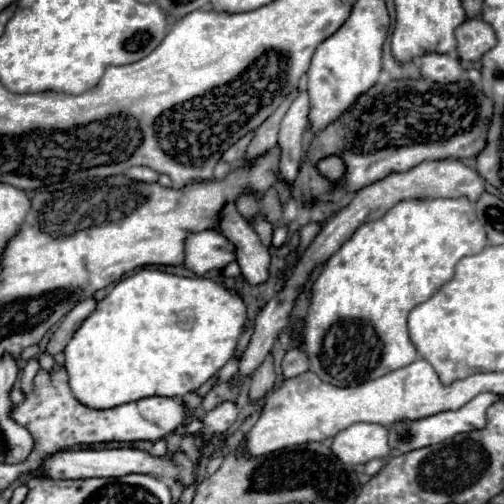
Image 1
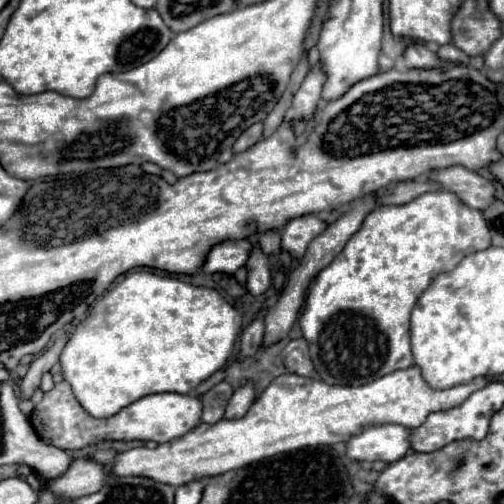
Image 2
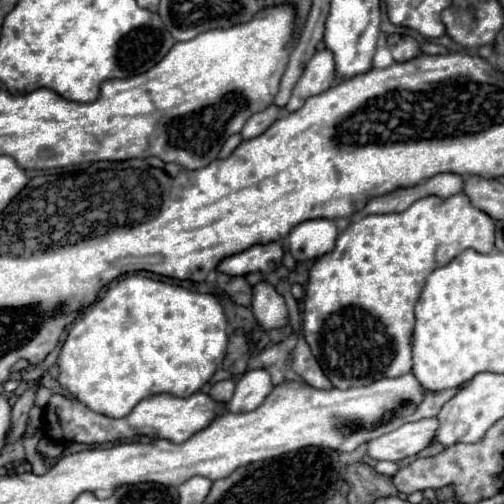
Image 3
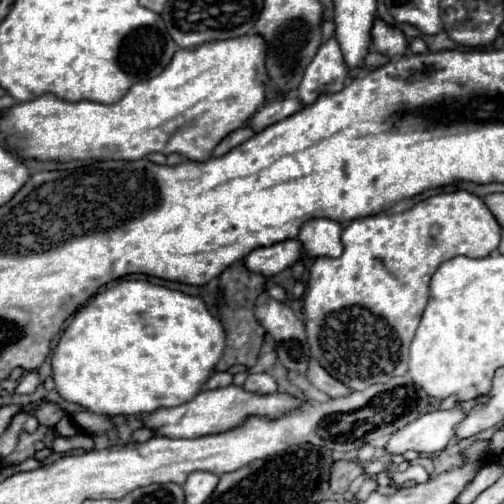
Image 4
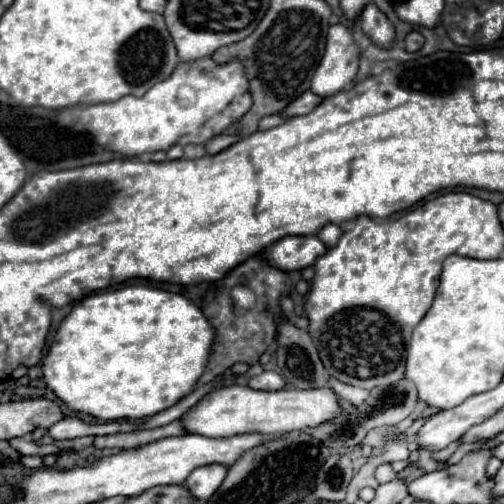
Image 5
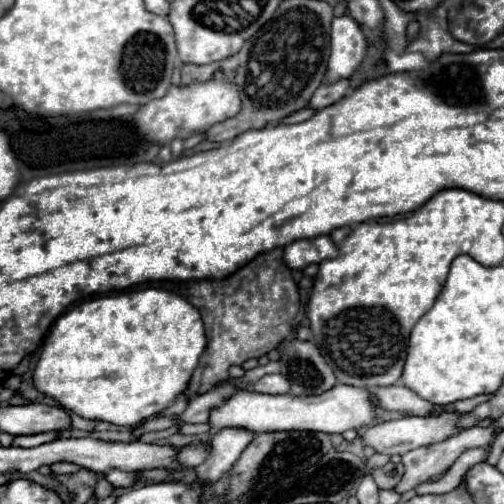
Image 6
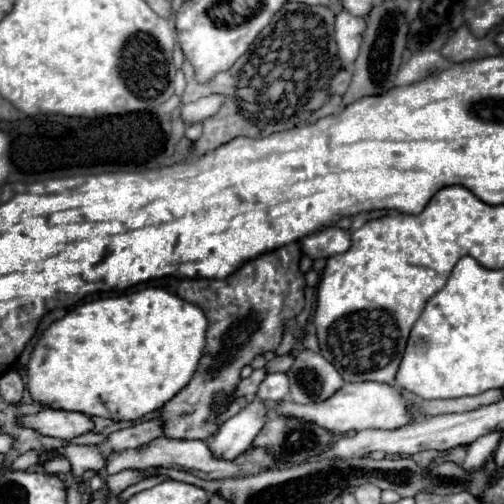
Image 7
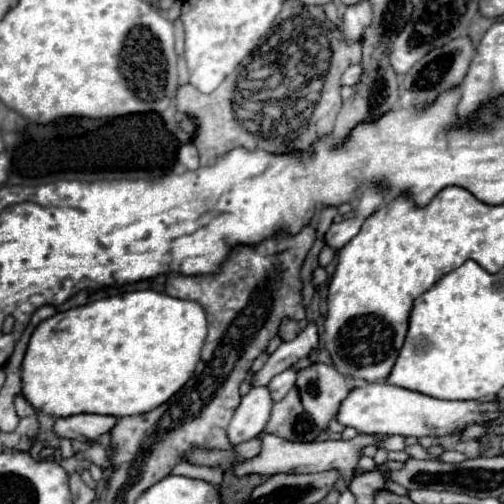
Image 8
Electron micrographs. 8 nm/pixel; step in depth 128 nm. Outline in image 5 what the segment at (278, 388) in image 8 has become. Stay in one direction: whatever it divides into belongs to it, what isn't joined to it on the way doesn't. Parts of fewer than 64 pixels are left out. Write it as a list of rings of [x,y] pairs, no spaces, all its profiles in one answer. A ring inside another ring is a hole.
[[[262,372],[248,382],[248,386],[254,390],[282,390],[284,384],[286,382],[278,372]]]

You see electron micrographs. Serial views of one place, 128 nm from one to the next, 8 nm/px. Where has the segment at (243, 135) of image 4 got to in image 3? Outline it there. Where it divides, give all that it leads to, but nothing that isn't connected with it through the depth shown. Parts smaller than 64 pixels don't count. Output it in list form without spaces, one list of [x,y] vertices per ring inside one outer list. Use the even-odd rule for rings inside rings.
[[[236,134],[228,138],[222,145],[220,150],[219,158],[225,159],[232,154],[236,147],[242,142],[240,134]]]

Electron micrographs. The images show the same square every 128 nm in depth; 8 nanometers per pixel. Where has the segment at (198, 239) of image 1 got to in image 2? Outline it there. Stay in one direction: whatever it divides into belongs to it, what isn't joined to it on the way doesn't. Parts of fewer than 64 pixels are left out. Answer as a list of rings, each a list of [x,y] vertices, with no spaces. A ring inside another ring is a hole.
[[[224,240],[210,248],[202,264],[202,270],[208,274],[214,274],[214,272],[234,274],[238,268],[246,264],[250,248],[252,246],[246,240]]]

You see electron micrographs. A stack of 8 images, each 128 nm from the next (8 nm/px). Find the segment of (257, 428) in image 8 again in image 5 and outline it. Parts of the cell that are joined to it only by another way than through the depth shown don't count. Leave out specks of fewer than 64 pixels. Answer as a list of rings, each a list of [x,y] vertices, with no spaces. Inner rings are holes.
[[[210,464],[210,466],[200,466],[196,468],[188,480],[186,480],[186,486],[190,490],[190,494],[196,498],[196,500],[208,500],[216,488],[220,488],[224,476],[226,476],[226,468],[220,466],[220,464]]]

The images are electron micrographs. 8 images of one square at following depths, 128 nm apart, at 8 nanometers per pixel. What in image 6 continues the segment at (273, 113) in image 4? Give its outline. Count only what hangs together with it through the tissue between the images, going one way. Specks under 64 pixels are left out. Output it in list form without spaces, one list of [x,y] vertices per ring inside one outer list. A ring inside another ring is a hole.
[[[338,80],[336,84],[322,84],[310,98],[308,102],[308,108],[312,110],[320,110],[320,108],[326,108],[334,102],[338,102],[340,98],[344,98],[348,94],[348,80]]]

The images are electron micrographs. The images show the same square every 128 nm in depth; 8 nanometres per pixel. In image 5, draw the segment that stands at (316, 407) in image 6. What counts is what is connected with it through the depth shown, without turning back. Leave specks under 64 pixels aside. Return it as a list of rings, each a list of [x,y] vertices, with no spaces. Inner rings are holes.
[[[228,384],[212,388],[180,418],[180,424],[188,434],[200,434],[208,438],[228,438],[240,432],[264,432],[266,436],[276,436],[278,432],[292,432],[322,424],[324,420],[332,418],[332,412],[340,412],[338,396],[326,386],[316,390],[282,388],[276,392],[262,392],[240,384]]]

